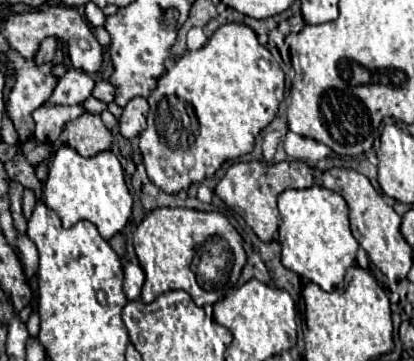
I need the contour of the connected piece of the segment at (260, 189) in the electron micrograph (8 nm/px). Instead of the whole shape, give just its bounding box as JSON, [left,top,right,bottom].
[215,161,315,241]

